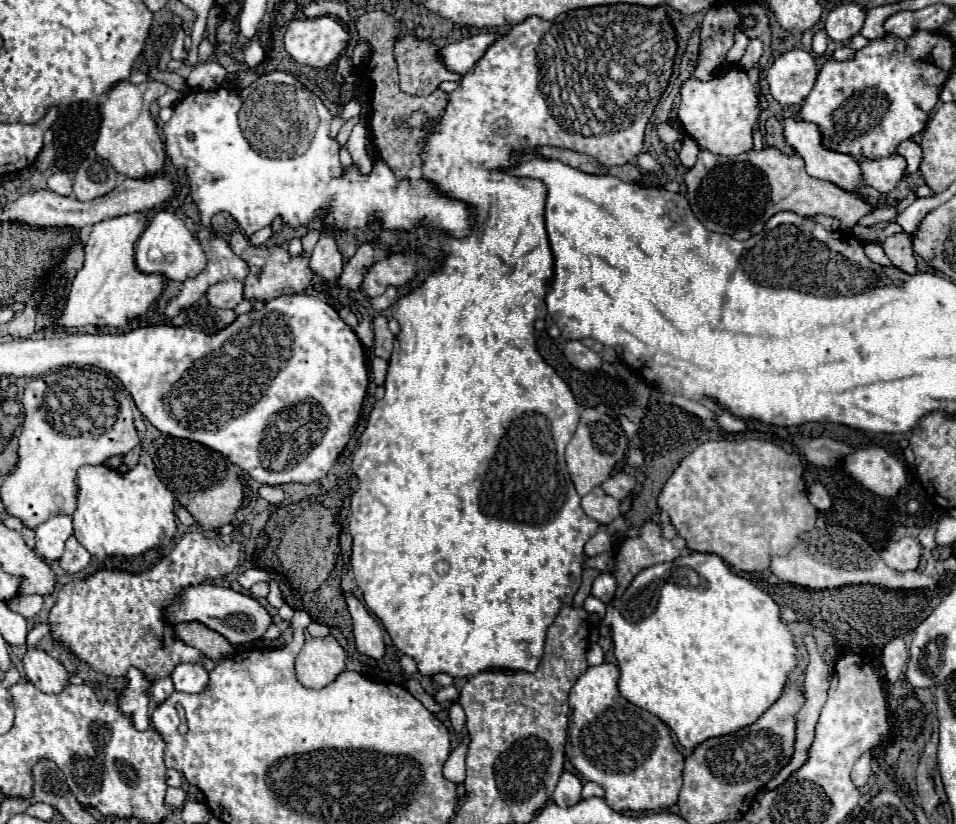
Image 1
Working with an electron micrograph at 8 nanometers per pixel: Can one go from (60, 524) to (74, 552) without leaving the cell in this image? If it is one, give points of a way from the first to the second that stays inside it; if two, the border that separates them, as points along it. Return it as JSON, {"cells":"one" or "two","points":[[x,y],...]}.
{"cells":"two","points":[[58,561],[63,556],[65,543],[67,542],[67,539],[69,539],[69,537],[74,536]]}

